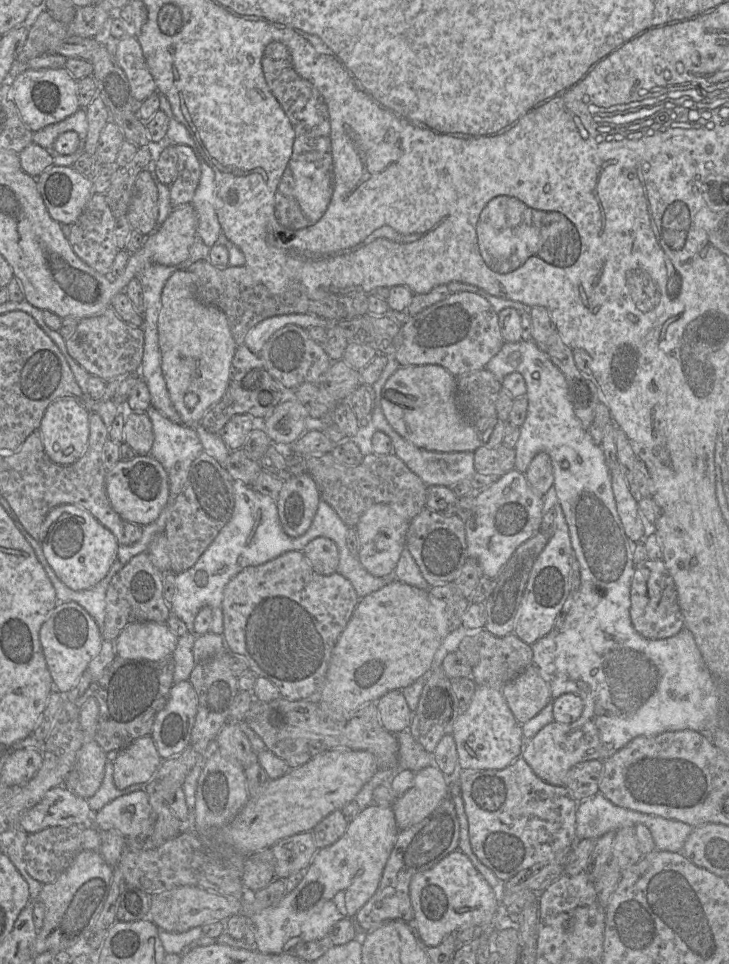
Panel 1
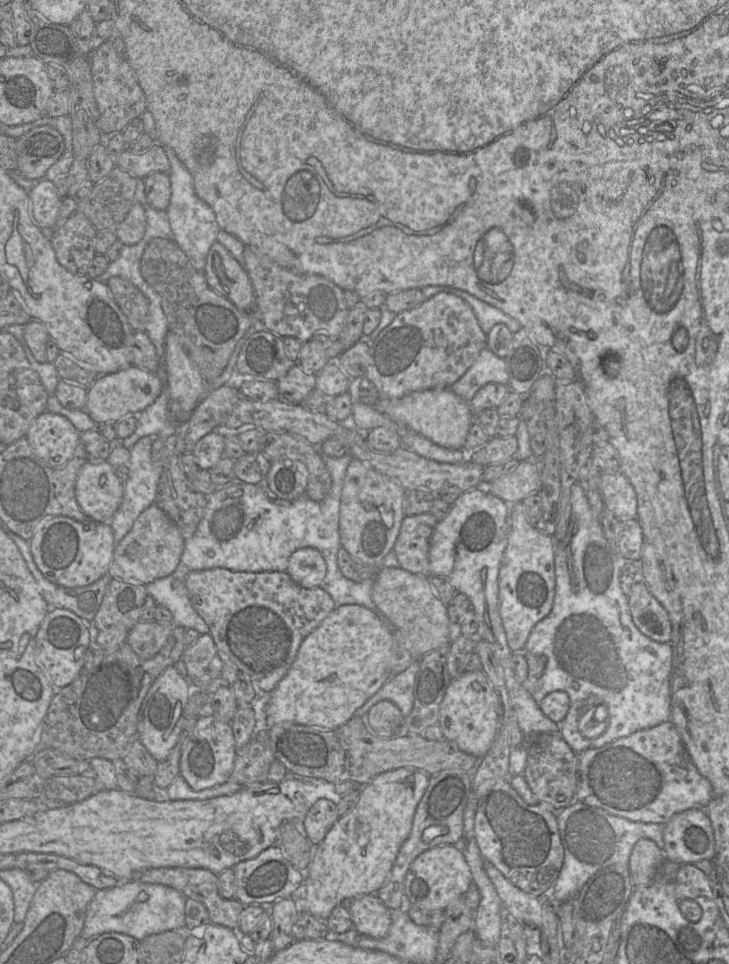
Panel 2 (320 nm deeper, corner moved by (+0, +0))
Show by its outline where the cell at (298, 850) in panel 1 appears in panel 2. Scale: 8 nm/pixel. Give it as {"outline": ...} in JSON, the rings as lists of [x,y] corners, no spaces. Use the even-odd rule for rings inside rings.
{"outline":[[[276,845],[265,849],[253,859],[236,864],[232,869],[235,878],[235,899],[245,906],[272,903],[289,898],[303,881],[302,872],[284,856],[282,850]]]}

